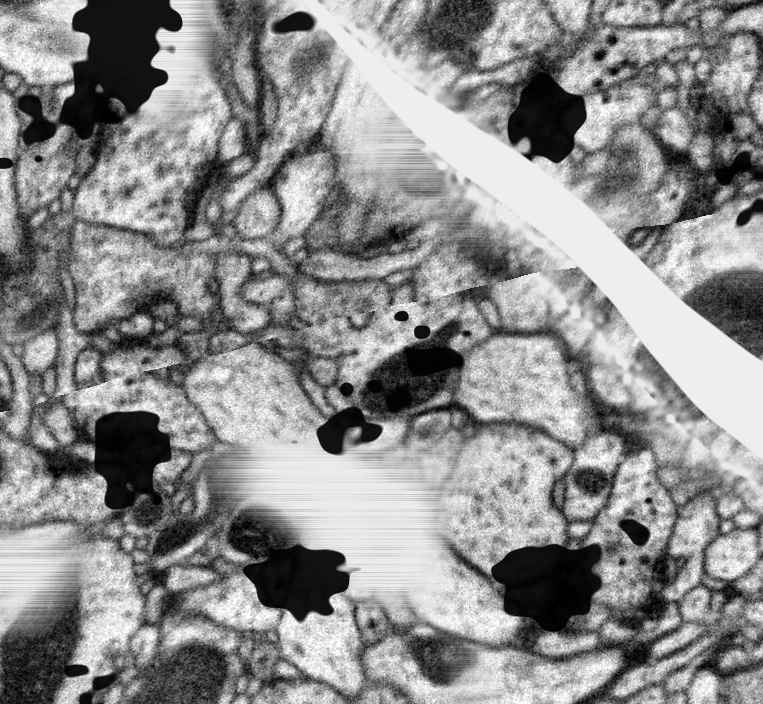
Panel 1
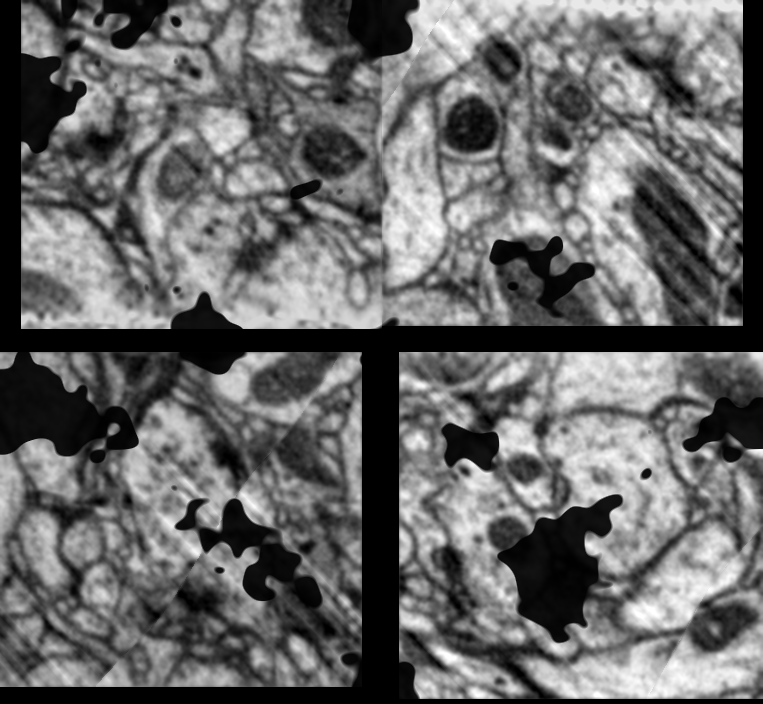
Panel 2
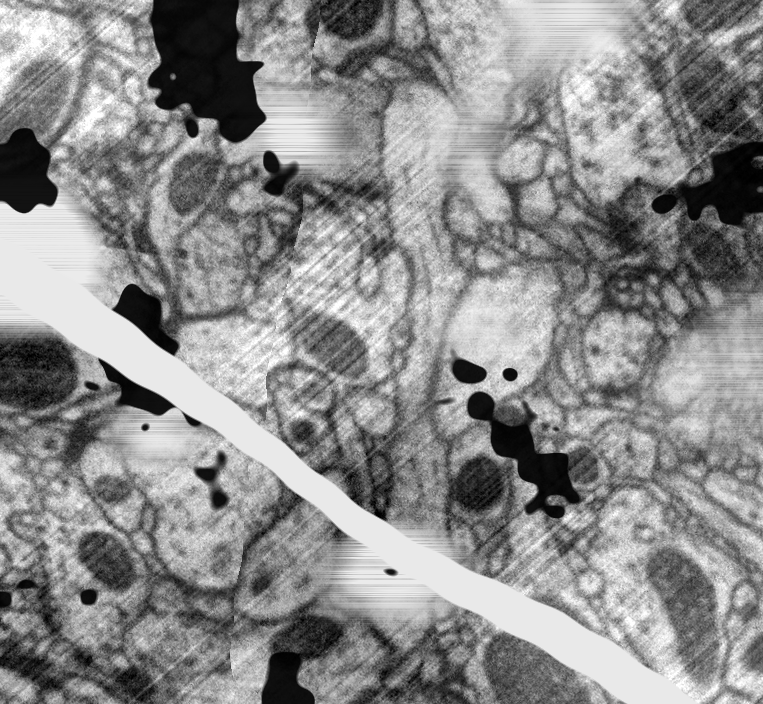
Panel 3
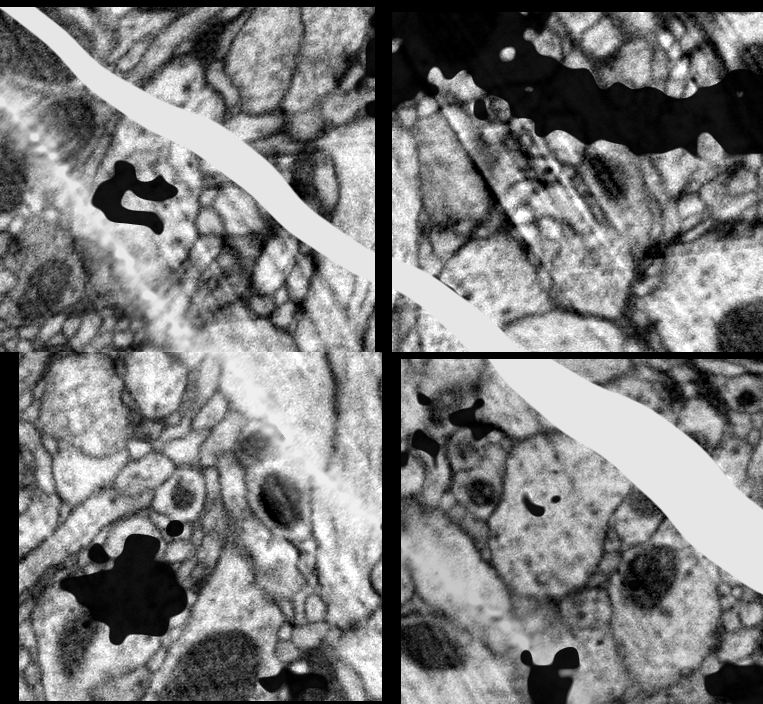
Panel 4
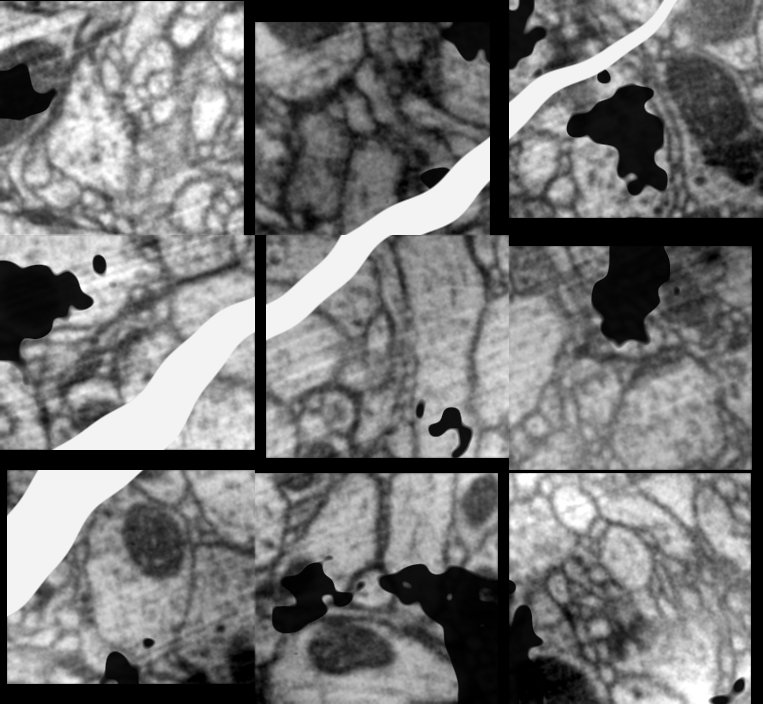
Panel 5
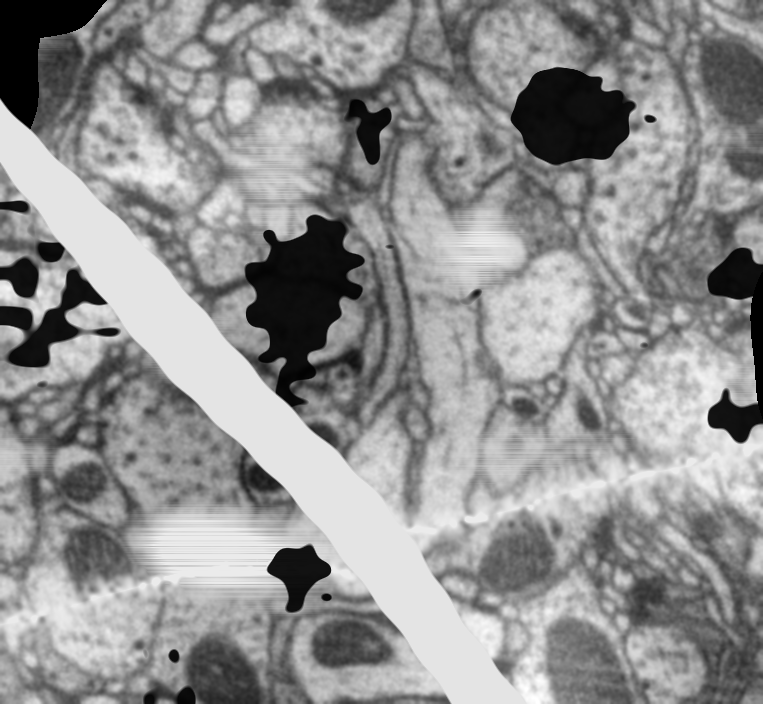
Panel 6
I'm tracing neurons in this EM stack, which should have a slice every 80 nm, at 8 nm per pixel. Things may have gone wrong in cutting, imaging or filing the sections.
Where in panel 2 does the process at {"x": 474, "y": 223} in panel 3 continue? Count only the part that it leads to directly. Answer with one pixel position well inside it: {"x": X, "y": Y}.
{"x": 17, "y": 598}

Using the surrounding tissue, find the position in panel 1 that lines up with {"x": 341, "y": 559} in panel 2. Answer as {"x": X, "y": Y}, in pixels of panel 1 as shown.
{"x": 5, "y": 257}

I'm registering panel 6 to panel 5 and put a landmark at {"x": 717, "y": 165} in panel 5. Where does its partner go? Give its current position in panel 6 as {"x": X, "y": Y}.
{"x": 734, "y": 159}

